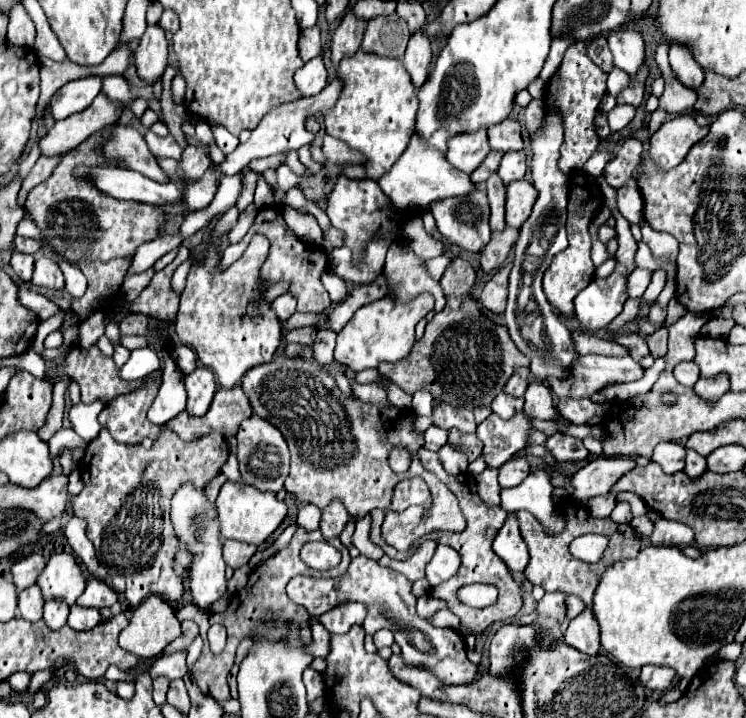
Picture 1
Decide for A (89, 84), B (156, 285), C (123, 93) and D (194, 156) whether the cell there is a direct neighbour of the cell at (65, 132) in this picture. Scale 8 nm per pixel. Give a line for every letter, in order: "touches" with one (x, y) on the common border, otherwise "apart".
A: touches (80, 110)
B: apart
C: touches (113, 99)
D: apart

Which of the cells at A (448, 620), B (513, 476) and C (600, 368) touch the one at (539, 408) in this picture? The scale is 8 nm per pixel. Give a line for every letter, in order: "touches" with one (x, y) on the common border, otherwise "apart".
A: apart
B: apart
C: touches (549, 387)

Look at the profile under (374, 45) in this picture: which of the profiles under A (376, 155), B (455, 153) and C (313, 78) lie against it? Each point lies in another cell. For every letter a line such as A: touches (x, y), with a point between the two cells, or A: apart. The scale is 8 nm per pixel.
A: touches (379, 55)
B: apart
C: apart

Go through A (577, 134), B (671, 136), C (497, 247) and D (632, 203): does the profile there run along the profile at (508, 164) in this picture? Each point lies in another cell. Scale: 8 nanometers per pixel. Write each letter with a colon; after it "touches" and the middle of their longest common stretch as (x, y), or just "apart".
A: apart
B: apart
C: apart
D: apart

